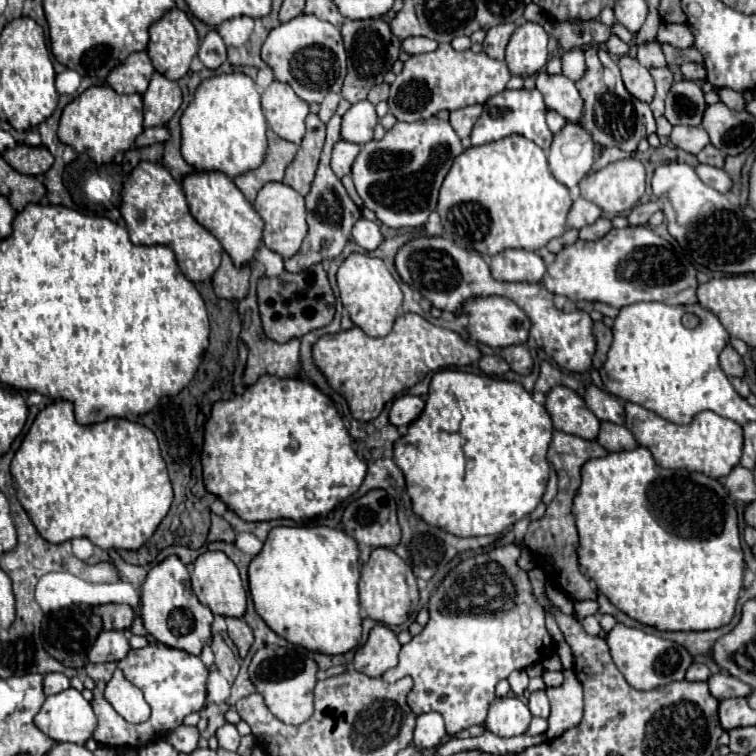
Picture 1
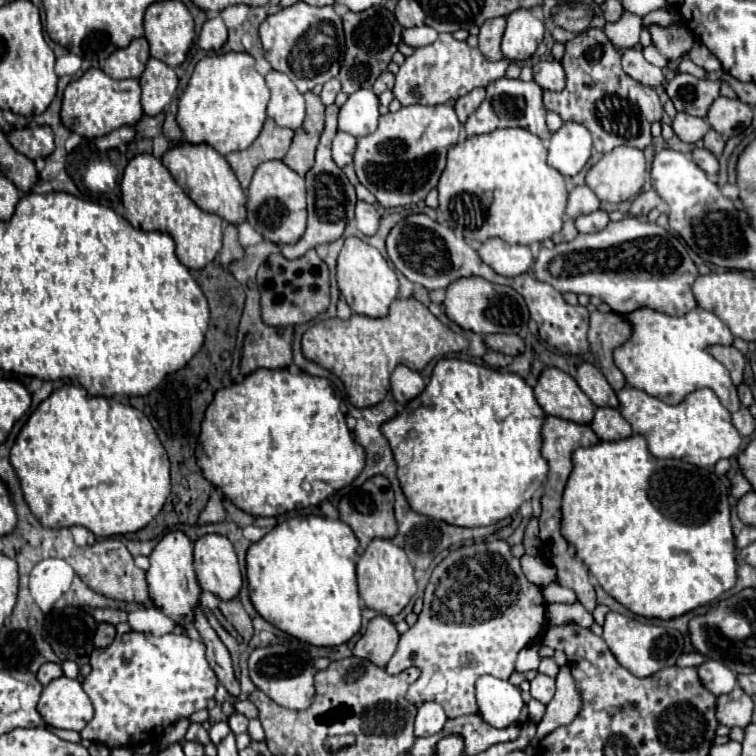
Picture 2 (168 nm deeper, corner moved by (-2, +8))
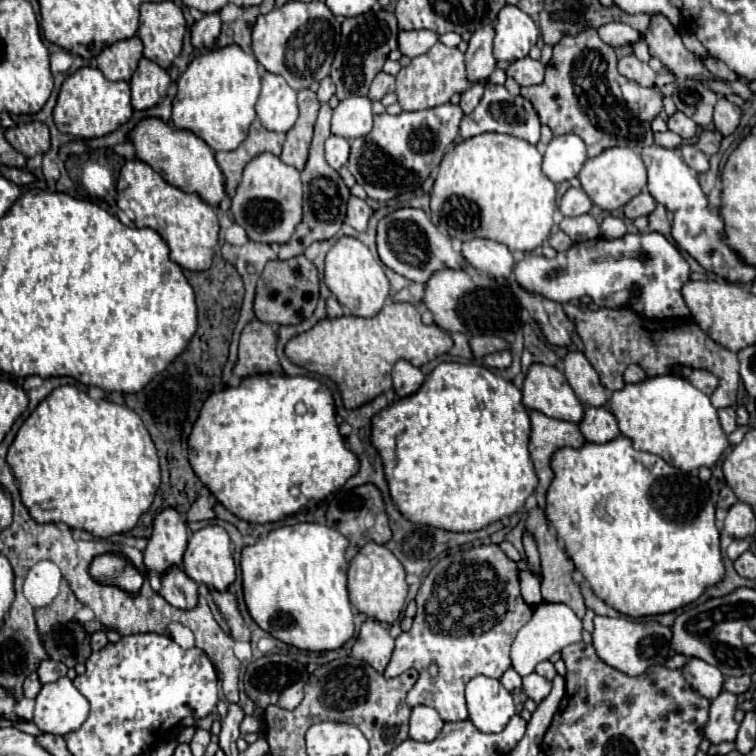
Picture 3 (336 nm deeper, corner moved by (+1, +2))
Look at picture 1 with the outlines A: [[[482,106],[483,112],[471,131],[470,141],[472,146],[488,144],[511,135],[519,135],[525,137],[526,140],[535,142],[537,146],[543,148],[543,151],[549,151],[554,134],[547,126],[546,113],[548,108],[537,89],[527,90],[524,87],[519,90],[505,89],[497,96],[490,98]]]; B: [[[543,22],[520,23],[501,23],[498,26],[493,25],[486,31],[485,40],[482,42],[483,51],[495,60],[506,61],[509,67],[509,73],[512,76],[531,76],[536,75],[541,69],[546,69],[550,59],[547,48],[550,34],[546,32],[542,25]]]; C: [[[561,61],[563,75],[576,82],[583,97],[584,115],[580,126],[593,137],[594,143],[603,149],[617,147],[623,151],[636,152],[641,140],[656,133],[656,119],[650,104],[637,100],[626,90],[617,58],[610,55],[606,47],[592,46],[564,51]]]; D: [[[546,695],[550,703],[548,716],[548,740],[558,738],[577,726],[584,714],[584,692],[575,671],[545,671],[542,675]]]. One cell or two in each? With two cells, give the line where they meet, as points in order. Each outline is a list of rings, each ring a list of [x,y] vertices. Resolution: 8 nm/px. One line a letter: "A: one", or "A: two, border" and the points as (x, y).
A: one
B: two, border (518, 25), (506, 43), (504, 60)
C: two, border (584, 49), (585, 71), (576, 82)
D: two, border (564, 671), (562, 683), (546, 687)

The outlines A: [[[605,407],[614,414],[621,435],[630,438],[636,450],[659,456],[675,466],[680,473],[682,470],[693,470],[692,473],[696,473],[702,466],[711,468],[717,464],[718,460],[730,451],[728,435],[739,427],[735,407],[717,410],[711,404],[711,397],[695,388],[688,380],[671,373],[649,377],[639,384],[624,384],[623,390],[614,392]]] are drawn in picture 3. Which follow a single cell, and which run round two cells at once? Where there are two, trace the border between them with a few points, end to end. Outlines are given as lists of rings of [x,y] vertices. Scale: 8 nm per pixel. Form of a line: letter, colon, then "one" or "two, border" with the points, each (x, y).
A: two, border (717, 410), (716, 416), (719, 419), (719, 424), (727, 435)

